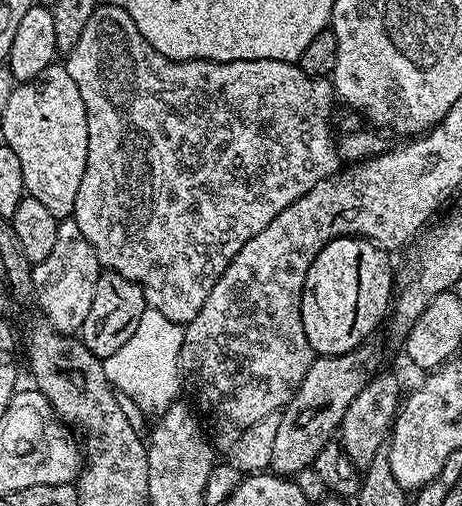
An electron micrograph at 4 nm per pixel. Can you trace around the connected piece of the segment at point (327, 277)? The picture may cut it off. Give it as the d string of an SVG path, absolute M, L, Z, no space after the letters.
M339 236L331 240L314 258L314 266L308 268L306 282L300 299L302 310L302 330L306 330L306 338L310 342L316 356L337 356L354 350L365 343L368 336L380 323L385 323L394 300L394 272L388 261L389 253L371 240L358 236Z

